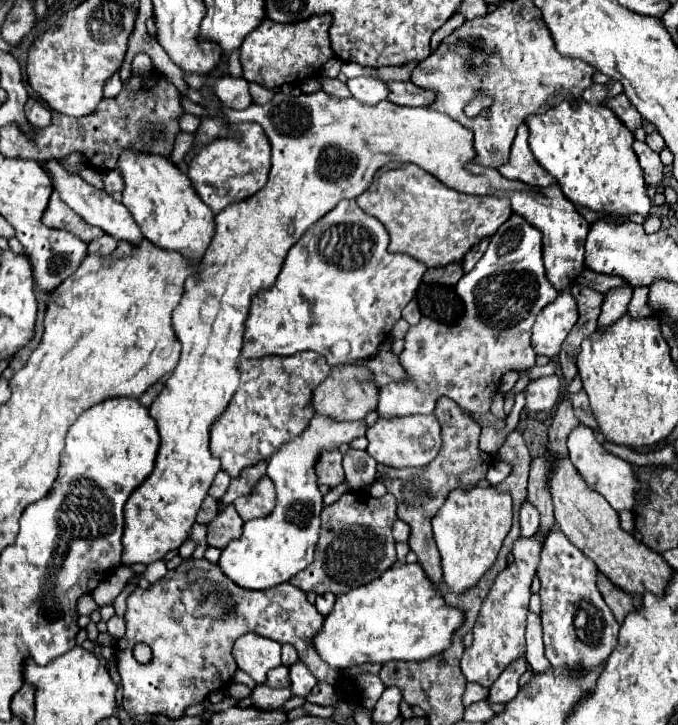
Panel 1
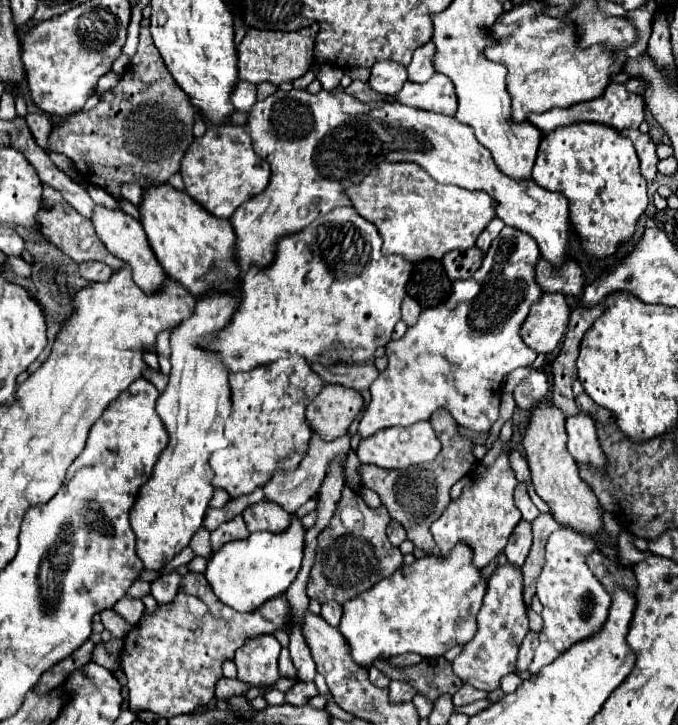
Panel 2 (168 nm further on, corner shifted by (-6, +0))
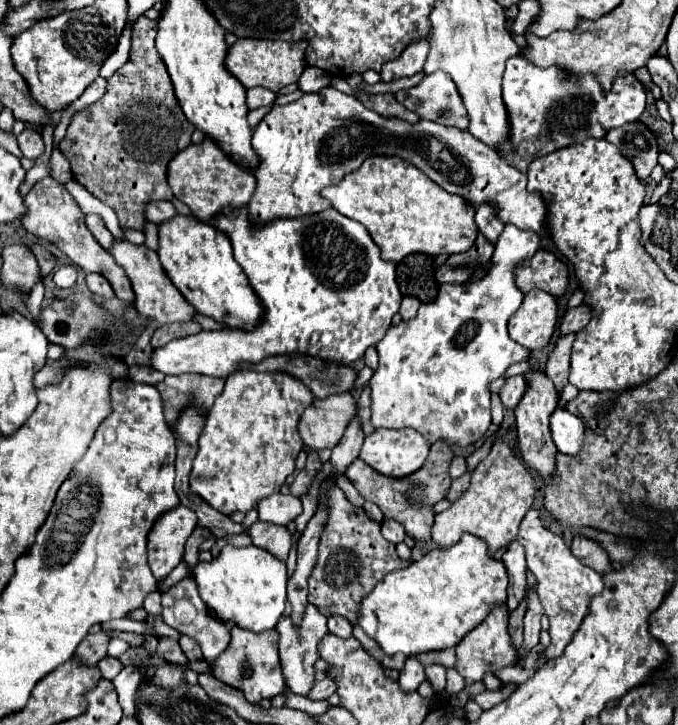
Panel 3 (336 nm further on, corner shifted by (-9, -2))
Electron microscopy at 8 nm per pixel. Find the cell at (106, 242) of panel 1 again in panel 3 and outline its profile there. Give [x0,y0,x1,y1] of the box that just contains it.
[87,273,115,299]

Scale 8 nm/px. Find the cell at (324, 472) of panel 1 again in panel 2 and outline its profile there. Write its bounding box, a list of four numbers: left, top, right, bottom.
[264,433,350,513]

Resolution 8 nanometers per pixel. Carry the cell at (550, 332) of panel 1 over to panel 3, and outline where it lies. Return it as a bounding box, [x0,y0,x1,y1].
[509,291,557,349]

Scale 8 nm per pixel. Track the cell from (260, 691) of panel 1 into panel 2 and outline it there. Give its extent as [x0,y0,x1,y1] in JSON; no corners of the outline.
[284,681,318,705]

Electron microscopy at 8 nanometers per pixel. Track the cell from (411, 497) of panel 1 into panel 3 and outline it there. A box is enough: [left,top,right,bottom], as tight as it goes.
[345,443,453,541]

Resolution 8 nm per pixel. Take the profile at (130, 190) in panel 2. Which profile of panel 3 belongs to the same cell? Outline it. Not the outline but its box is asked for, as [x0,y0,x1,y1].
[145,201,177,225]

